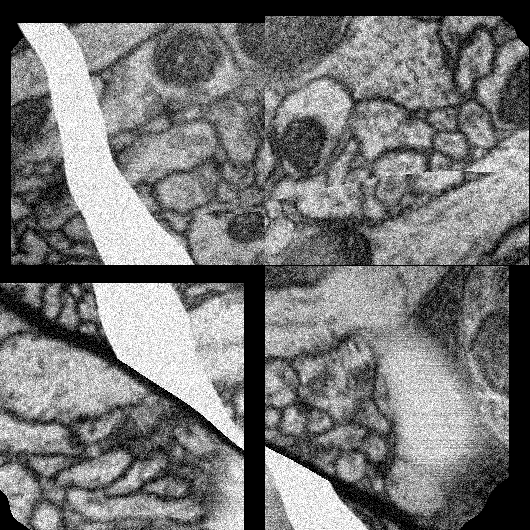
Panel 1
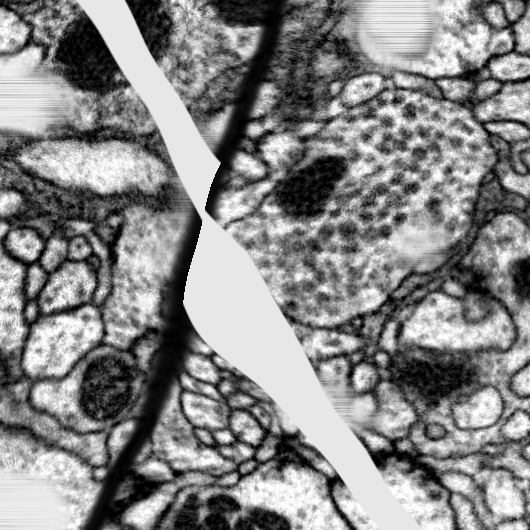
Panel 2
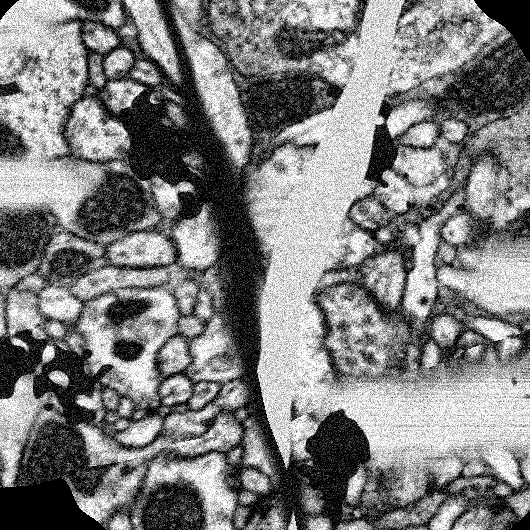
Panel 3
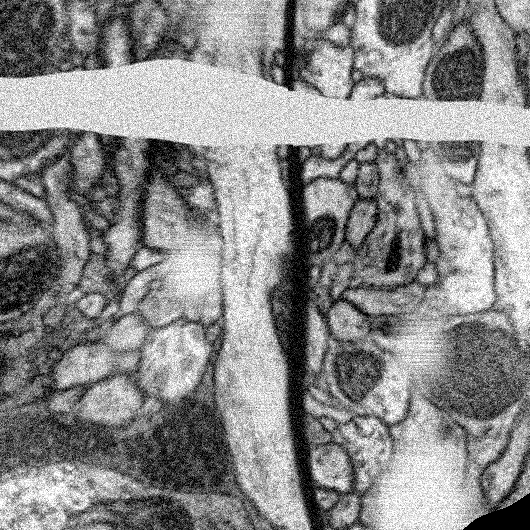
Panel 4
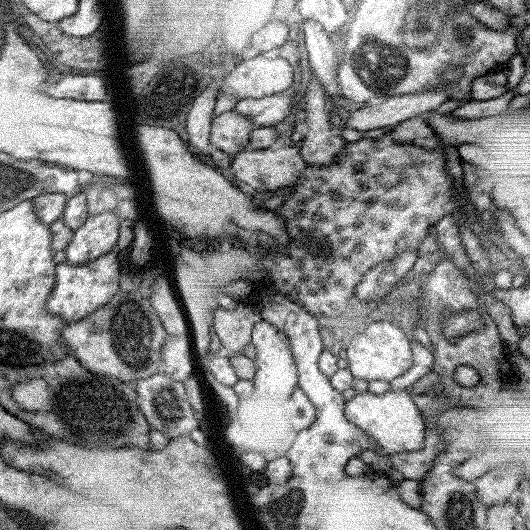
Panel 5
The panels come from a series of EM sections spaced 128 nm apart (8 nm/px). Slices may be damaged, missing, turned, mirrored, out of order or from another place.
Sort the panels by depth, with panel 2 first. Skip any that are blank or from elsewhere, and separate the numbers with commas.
2, 5, 3, 4, 1

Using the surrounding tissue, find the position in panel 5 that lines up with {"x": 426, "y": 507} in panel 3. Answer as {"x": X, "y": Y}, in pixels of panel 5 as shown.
{"x": 503, "y": 337}

